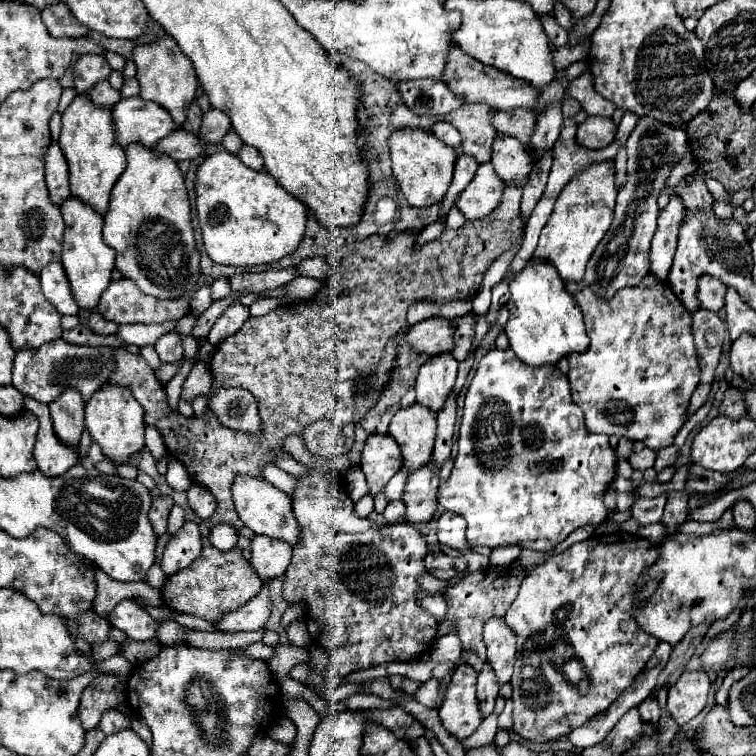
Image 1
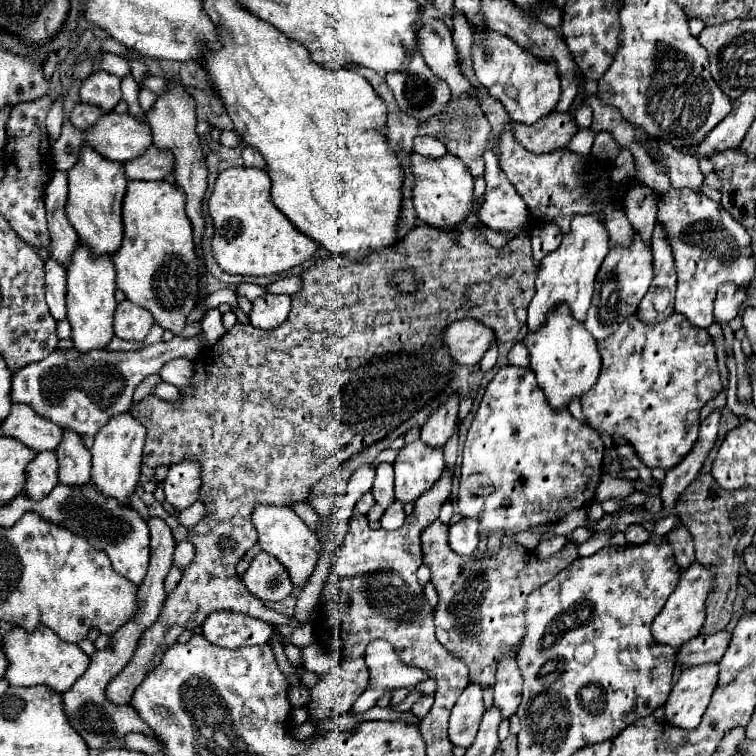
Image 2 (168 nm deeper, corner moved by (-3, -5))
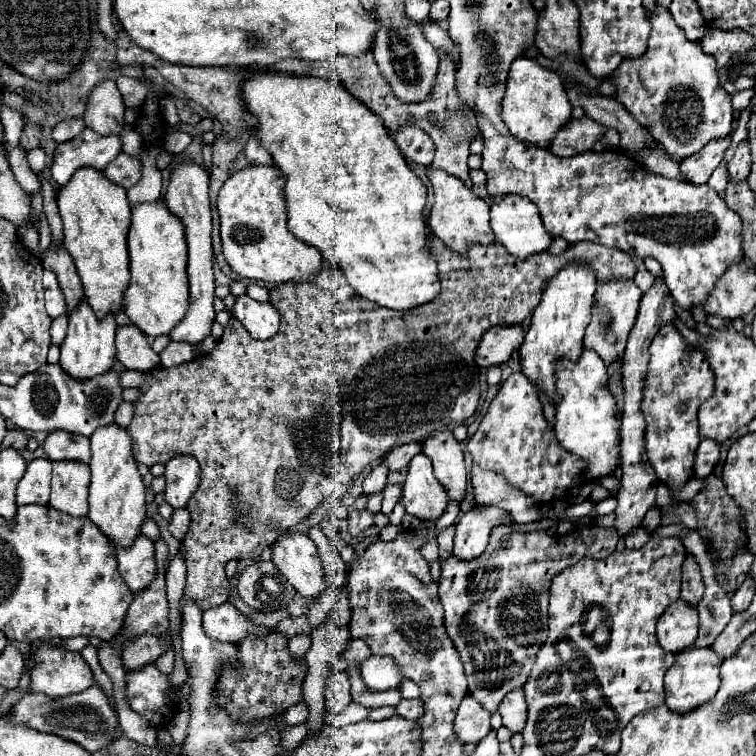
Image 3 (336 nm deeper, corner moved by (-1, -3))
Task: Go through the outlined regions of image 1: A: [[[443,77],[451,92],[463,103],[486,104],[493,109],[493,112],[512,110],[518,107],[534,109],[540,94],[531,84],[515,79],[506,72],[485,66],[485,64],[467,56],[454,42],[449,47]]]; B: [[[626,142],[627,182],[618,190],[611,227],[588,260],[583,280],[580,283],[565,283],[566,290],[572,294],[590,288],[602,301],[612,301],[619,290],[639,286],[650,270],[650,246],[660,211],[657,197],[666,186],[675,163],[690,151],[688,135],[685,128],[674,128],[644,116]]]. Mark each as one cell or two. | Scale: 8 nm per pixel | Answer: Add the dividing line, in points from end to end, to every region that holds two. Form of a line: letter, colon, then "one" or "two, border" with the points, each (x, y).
A: one
B: one

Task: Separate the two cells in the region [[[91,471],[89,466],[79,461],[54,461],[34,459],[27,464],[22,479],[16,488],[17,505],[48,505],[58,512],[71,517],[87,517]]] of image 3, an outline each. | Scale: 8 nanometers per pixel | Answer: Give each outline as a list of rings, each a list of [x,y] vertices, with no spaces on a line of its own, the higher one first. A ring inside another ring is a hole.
[[[38,458],[27,464],[16,488],[17,505],[48,505],[52,473],[53,462],[49,459]]]
[[[54,461],[48,506],[71,517],[87,517],[91,471],[79,461]]]

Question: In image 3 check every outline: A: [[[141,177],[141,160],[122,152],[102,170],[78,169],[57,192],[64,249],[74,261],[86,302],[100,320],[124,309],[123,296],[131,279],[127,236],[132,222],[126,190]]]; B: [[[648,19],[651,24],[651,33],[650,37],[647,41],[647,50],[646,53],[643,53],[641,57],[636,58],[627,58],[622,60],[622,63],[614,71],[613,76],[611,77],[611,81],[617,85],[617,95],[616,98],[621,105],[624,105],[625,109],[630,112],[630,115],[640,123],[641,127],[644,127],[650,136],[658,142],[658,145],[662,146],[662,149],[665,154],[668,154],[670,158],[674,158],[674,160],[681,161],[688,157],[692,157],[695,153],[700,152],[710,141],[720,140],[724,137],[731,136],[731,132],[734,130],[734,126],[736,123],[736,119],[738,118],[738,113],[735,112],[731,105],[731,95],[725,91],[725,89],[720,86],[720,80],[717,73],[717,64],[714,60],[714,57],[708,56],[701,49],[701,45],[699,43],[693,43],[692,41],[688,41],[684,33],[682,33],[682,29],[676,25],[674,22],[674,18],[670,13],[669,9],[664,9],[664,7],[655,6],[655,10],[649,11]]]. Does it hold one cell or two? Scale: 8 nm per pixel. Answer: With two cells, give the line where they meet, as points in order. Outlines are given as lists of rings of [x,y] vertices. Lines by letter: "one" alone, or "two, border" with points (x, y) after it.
A: two, border (101, 170), (102, 174), (112, 183), (126, 189)
B: one

